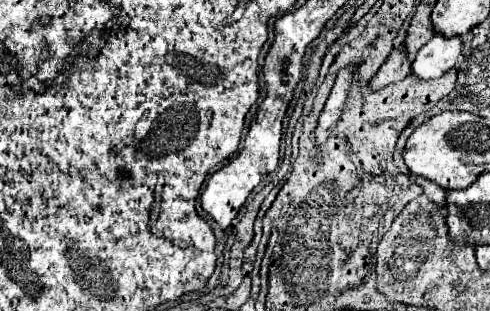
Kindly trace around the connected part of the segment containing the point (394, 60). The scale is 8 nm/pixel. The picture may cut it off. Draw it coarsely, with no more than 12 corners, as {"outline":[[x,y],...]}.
{"outline":[[394,49],[370,89],[400,83],[410,75],[410,59],[404,49]]}

